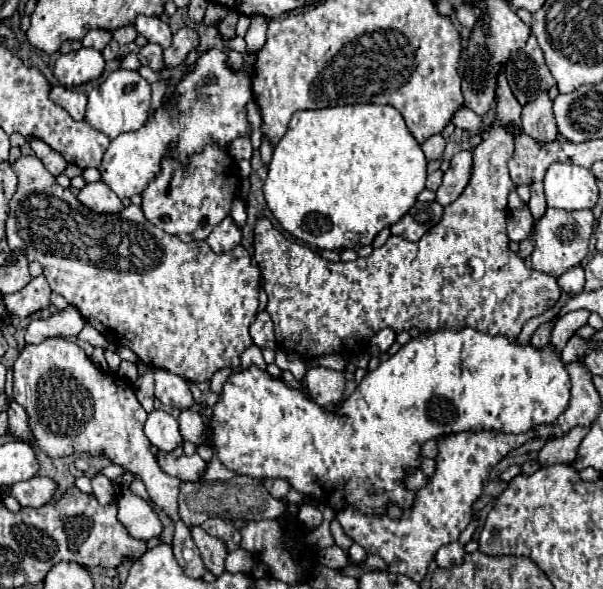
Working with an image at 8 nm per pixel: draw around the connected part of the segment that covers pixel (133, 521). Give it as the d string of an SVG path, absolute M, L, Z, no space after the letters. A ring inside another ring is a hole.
M129 489L121 491L117 497L117 507L119 507L119 521L127 527L131 537L135 539L145 539L149 541L151 537L161 535L161 521L155 513L155 509L133 495Z

